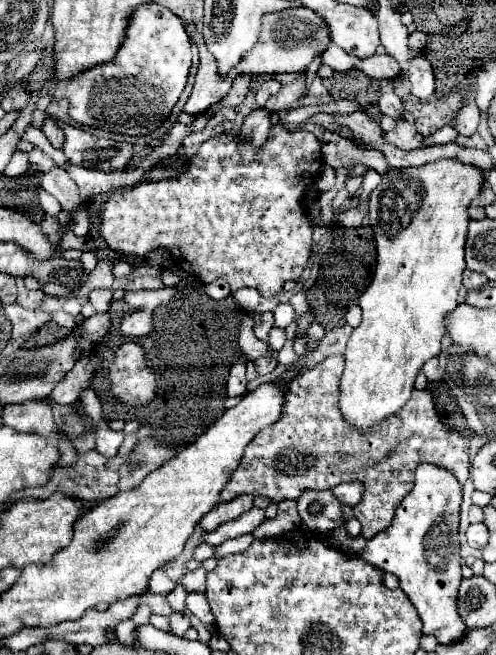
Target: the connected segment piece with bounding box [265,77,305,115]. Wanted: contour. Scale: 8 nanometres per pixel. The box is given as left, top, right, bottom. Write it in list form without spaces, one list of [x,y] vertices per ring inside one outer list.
[[[299,77],[295,83],[291,85],[283,85],[281,91],[277,95],[273,95],[267,103],[265,103],[265,109],[273,115],[273,113],[281,113],[281,111],[289,111],[289,107],[299,99],[303,97],[305,89],[303,89],[303,83],[305,79]]]

